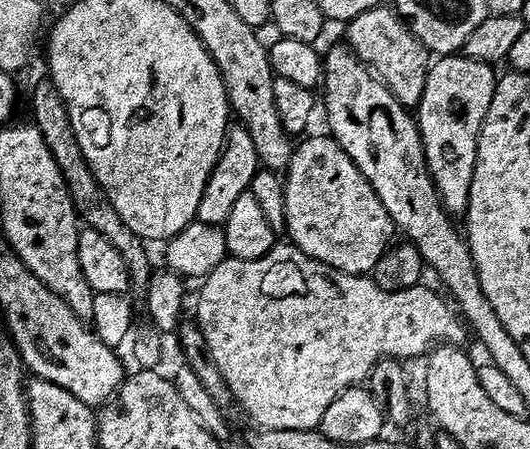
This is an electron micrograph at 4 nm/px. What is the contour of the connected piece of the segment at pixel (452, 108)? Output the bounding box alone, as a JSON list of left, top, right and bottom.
[416,53,496,229]

